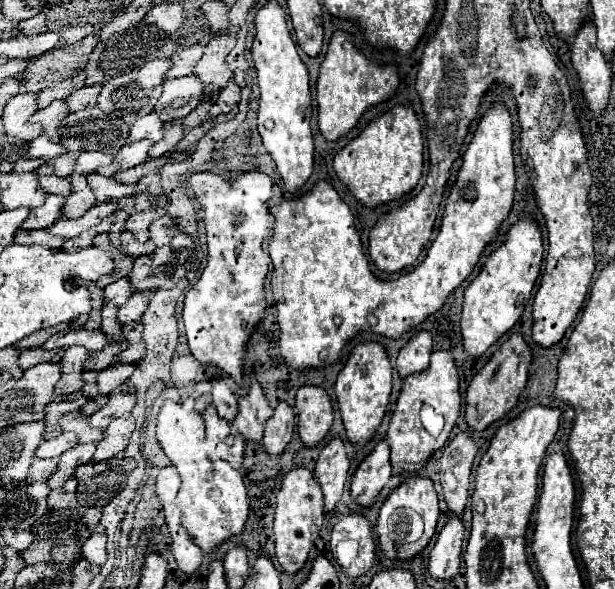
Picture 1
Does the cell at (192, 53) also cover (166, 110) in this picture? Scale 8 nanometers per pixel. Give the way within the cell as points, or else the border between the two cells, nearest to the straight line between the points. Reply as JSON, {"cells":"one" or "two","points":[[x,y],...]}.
{"cells":"two","points":[[165,79],[174,79],[193,75]]}

